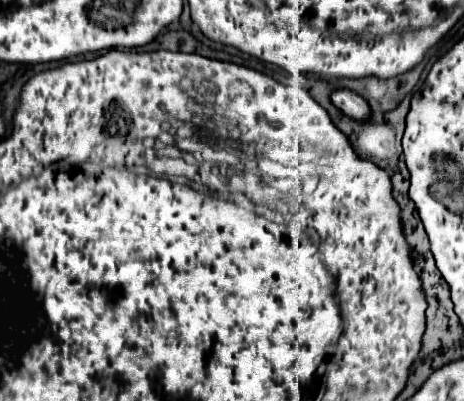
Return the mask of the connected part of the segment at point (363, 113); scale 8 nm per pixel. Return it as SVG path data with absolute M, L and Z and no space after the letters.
M338 89L332 93L332 103L350 119L356 121L366 121L370 119L370 105L356 93L348 89Z

